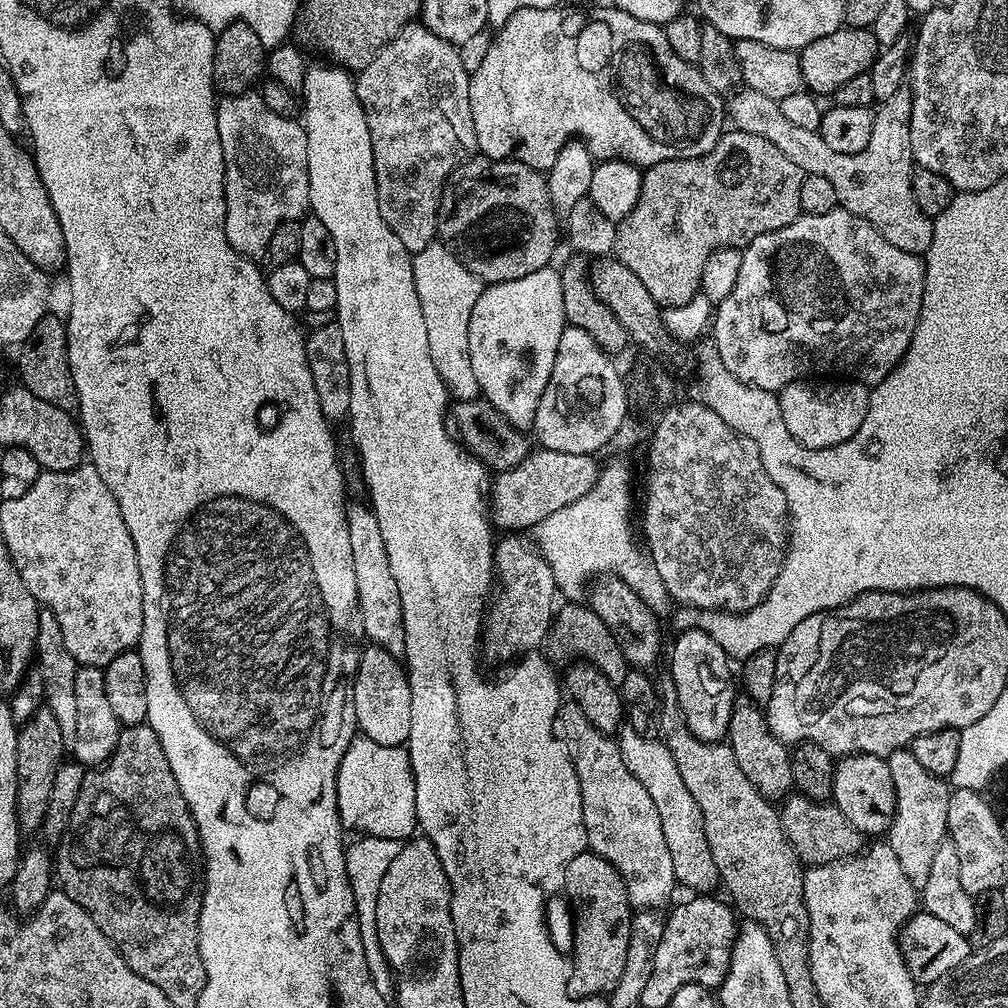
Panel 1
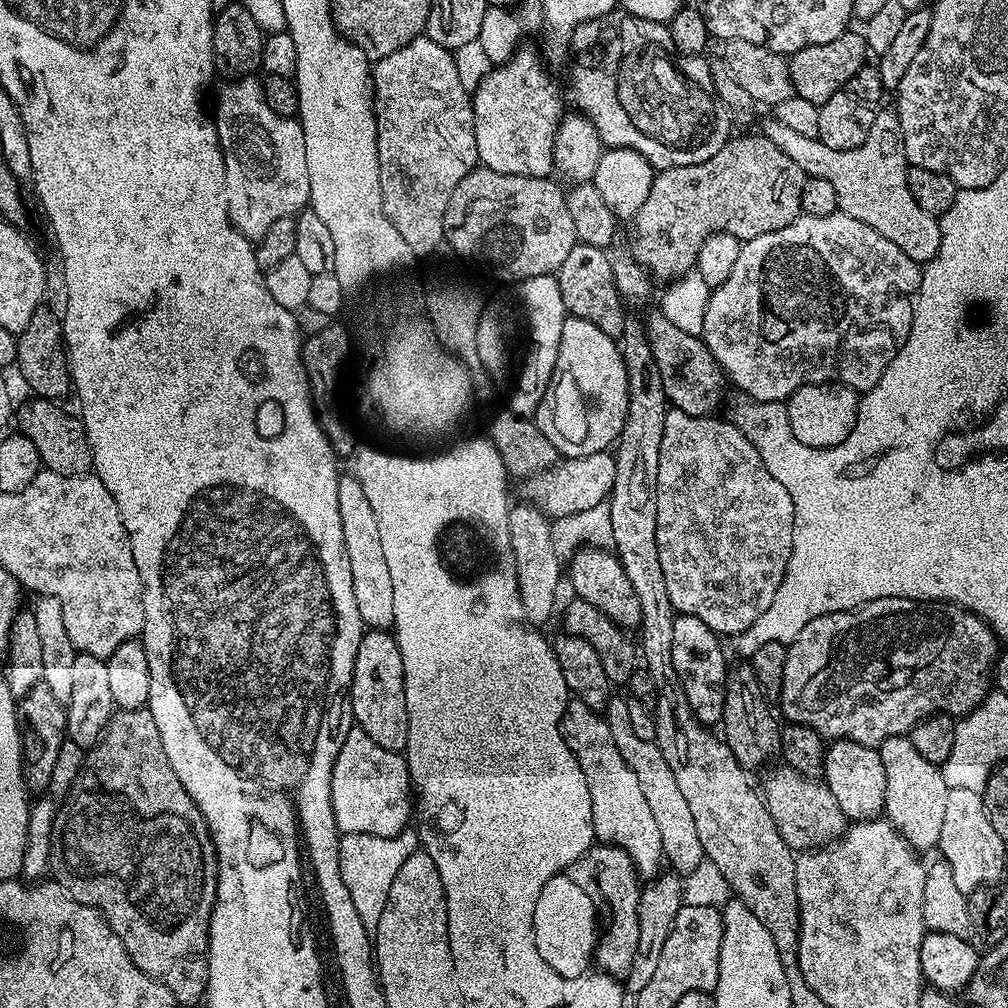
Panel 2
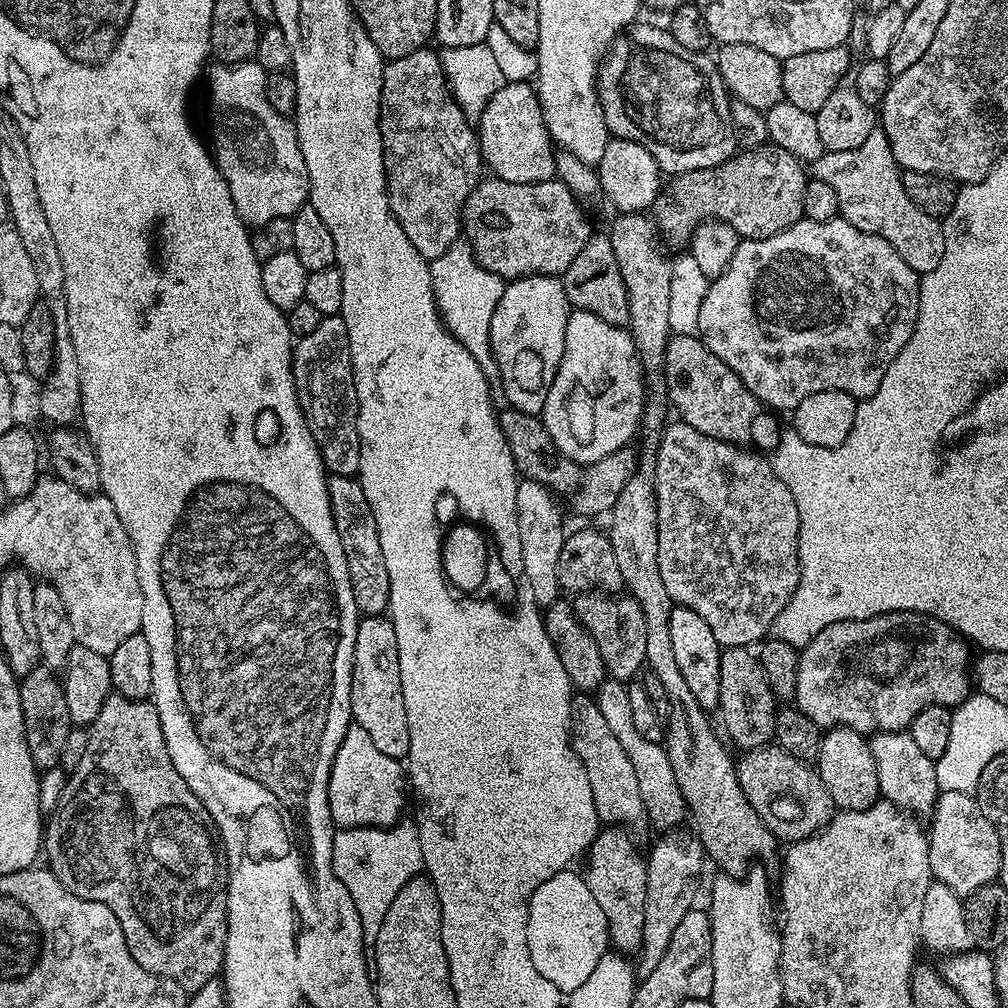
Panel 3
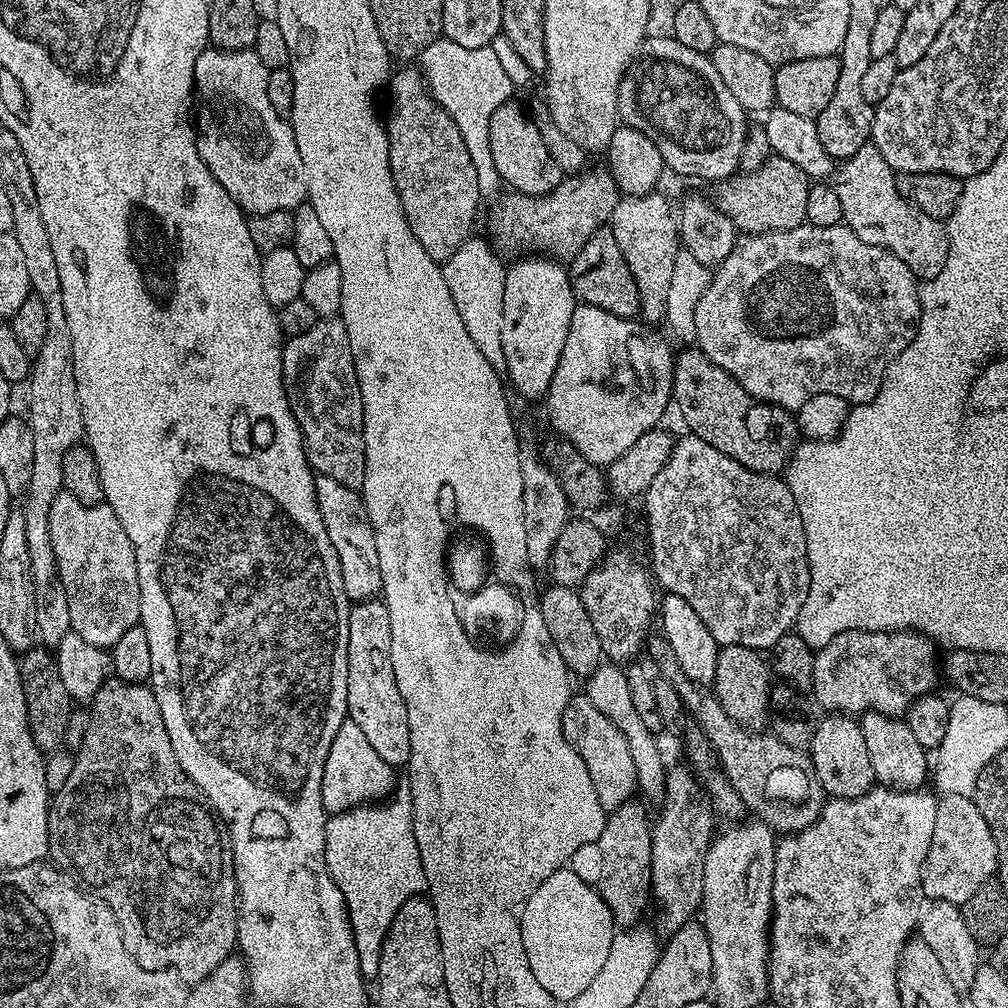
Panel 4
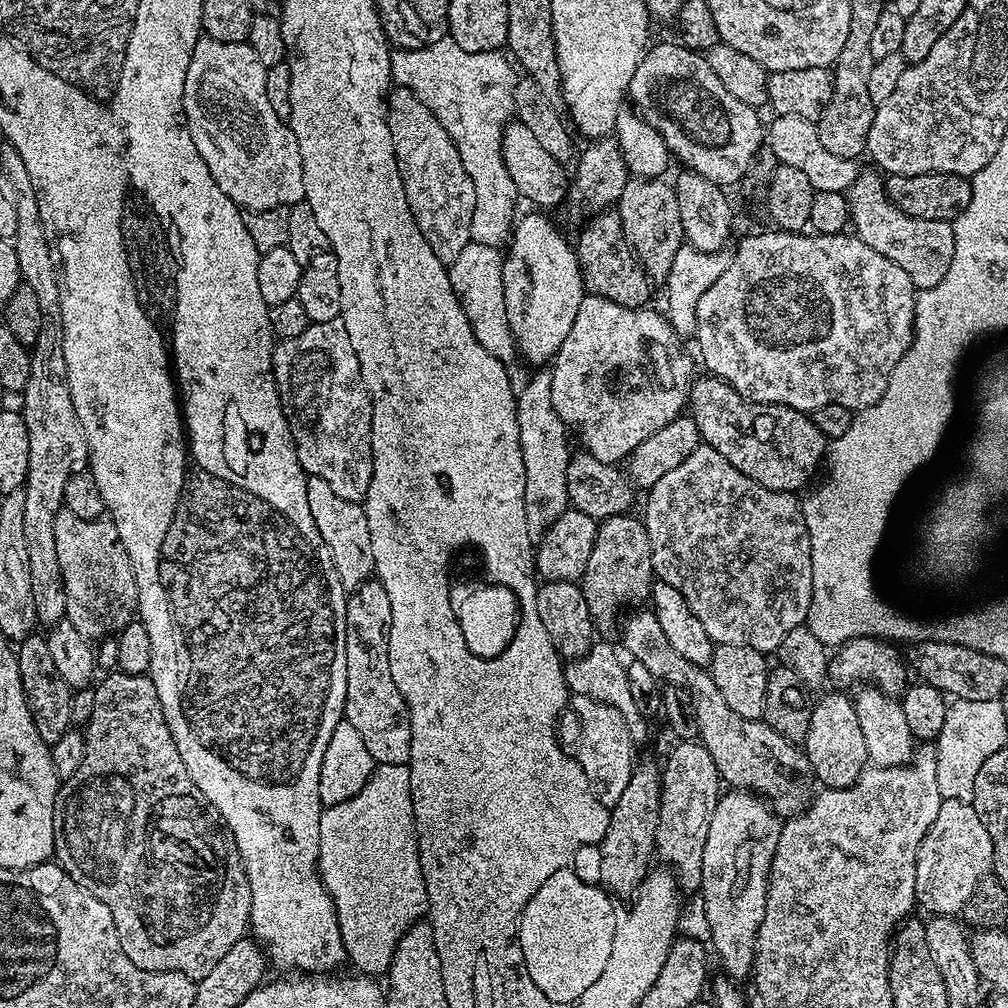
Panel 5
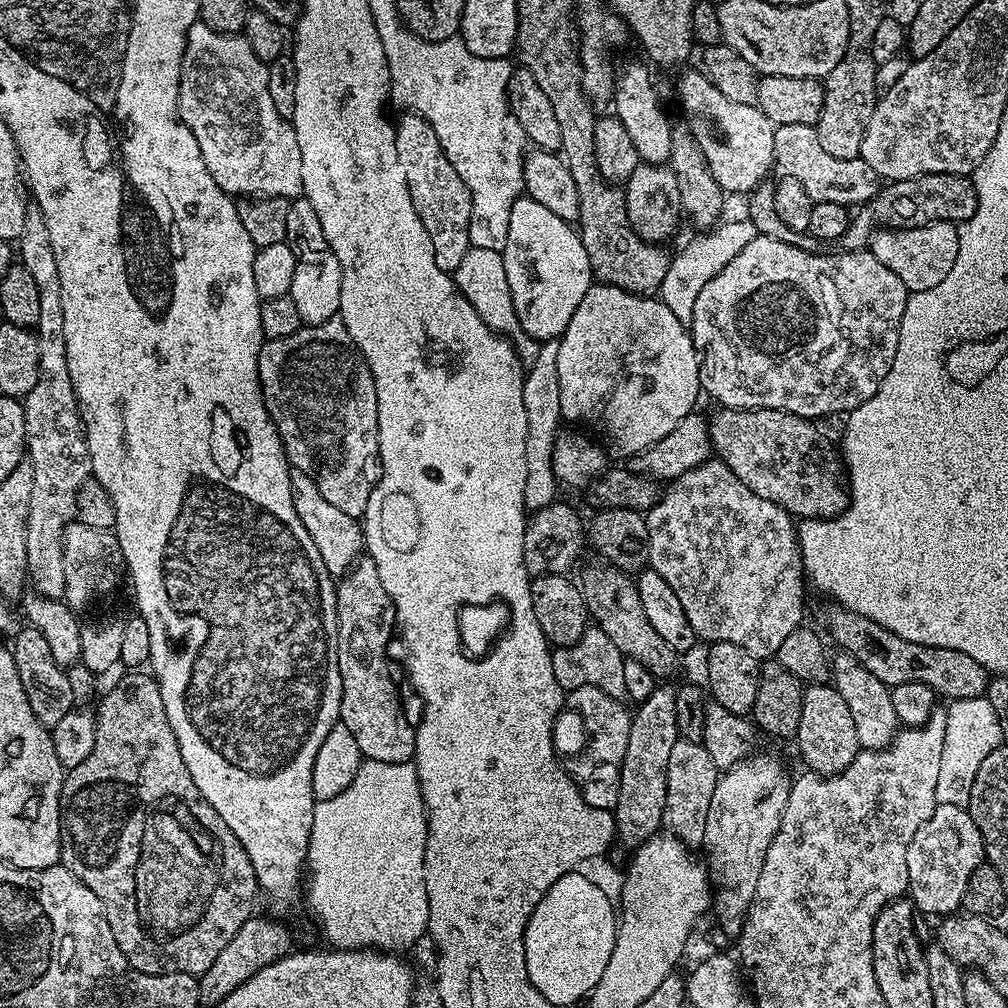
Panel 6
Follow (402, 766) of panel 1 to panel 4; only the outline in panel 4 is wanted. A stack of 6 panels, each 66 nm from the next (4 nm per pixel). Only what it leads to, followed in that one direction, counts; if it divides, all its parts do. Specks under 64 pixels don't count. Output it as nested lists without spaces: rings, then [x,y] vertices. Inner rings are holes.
[[[345,718],[330,742],[330,754],[326,754],[326,766],[322,770],[322,806],[325,813],[337,816],[366,804],[383,801],[391,797],[398,781],[393,765],[382,762],[374,746],[362,734],[353,720]]]

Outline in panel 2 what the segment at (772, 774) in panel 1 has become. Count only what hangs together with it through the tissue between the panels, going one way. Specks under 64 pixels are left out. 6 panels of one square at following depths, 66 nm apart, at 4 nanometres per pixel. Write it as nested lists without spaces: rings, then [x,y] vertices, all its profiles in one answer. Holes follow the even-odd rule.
[[[740,662],[737,666],[729,667],[728,677],[724,679],[724,718],[722,721],[722,739],[728,743],[730,750],[734,754],[734,758],[738,758],[738,762],[745,770],[753,770],[752,768],[760,768],[772,755],[779,753],[782,748],[780,739],[781,721],[778,719],[777,713],[770,705],[769,697],[765,696],[762,686],[758,682],[758,678],[754,674],[751,663]]]

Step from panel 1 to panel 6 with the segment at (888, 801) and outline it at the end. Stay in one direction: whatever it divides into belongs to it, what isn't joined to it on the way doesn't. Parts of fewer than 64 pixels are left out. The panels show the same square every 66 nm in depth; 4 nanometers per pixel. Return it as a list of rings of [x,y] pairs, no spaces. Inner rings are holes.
[[[831,683],[809,684],[802,698],[802,718],[798,721],[798,730],[794,745],[804,759],[804,768],[820,776],[837,776],[854,762],[861,752],[858,742],[858,730],[854,730],[854,717],[846,707],[842,694]]]

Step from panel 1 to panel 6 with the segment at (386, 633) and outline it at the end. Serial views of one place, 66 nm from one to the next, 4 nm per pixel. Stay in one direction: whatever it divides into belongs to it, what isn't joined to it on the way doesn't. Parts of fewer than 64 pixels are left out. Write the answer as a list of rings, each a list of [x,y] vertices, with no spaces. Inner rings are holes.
[[[297,471],[292,472],[292,501],[298,518],[302,520],[302,526],[306,526],[306,534],[314,538],[314,546],[318,546],[318,554],[322,554],[322,562],[326,562],[328,573],[334,578],[344,577],[365,551],[361,521],[326,502],[326,498],[322,498],[322,494],[318,492],[316,483],[306,474]]]

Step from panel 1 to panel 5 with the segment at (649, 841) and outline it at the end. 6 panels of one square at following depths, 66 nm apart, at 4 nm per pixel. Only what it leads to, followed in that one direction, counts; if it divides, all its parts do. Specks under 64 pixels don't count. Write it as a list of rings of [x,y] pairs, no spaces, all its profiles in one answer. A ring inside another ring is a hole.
[[[586,695],[572,696],[570,706],[576,710],[580,719],[580,736],[578,750],[574,755],[586,774],[595,796],[608,809],[618,804],[620,795],[626,790],[630,782],[630,774],[636,765],[636,758],[632,754],[636,748],[635,741],[630,738],[629,727],[620,711]]]

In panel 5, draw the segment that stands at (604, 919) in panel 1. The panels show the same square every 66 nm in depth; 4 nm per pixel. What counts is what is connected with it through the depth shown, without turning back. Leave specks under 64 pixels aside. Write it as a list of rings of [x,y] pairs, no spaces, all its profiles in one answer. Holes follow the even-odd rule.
[[[641,759],[635,765],[633,772],[630,774],[630,782],[627,783],[626,790],[620,795],[618,804],[611,808],[609,828],[598,845],[598,851],[600,851],[600,876],[604,879],[602,881],[603,887],[617,897],[619,897],[618,895],[631,897],[642,881],[647,878],[650,871],[648,863],[654,860],[656,831],[658,830],[658,810],[660,809],[661,771],[661,765],[659,763],[655,764],[652,760],[642,761]]]

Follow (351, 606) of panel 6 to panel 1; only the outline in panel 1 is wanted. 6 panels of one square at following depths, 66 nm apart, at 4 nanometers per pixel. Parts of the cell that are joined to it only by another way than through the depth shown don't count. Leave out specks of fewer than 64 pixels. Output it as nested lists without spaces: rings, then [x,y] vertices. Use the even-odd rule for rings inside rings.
[[[368,646],[360,653],[356,677],[352,680],[352,701],[356,727],[378,746],[404,746],[410,738],[410,682],[405,665],[384,648]]]

